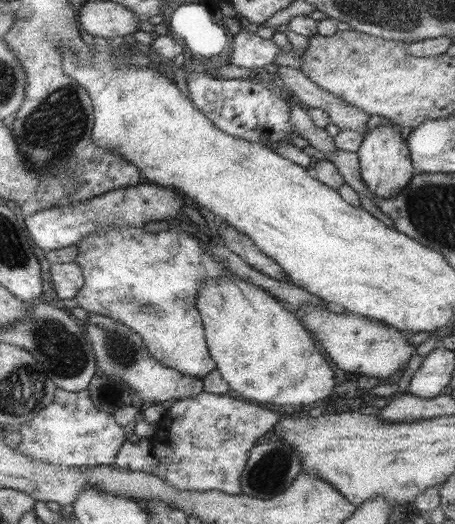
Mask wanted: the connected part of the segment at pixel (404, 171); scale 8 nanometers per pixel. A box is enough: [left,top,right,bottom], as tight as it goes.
[356,122,412,197]

